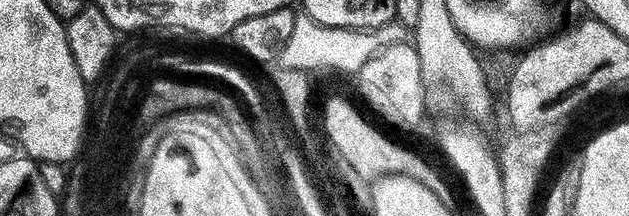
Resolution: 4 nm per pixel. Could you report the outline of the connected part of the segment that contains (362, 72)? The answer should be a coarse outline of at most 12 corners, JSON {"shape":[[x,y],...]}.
{"shape":[[414,43],[390,44],[359,68],[364,102],[393,127],[422,122]]}

